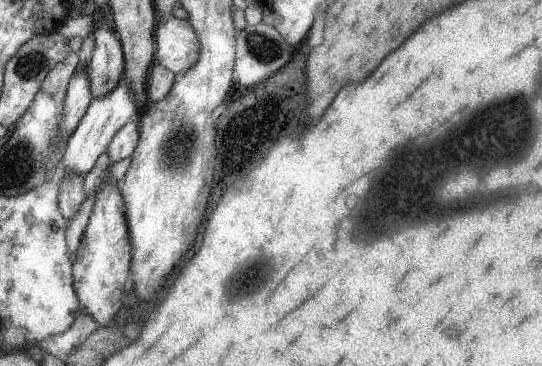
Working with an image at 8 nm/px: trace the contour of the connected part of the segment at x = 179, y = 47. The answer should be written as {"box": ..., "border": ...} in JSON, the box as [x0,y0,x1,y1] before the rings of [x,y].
{"box":[156,18,201,74],"border":[[[169,18],[156,31],[156,58],[159,65],[182,74],[200,59],[201,41],[189,20]]]}

